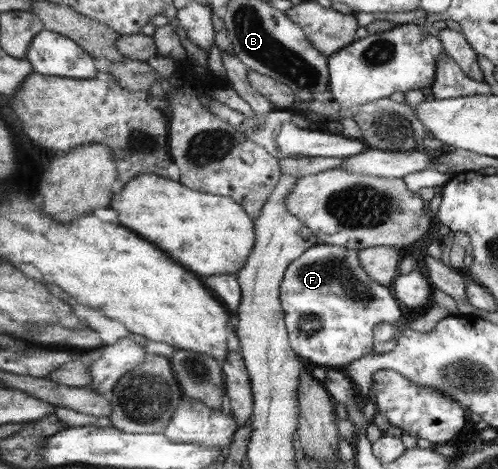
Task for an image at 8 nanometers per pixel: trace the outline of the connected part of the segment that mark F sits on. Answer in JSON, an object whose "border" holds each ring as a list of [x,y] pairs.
{"border":[[[318,242],[301,253],[285,272],[280,286],[280,301],[285,312],[288,336],[293,350],[308,365],[328,368],[345,367],[360,360],[373,349],[373,335],[381,323],[389,322],[399,326],[407,318],[407,311],[392,293],[392,288],[373,281],[360,263],[359,251],[341,245],[327,245]]]}

